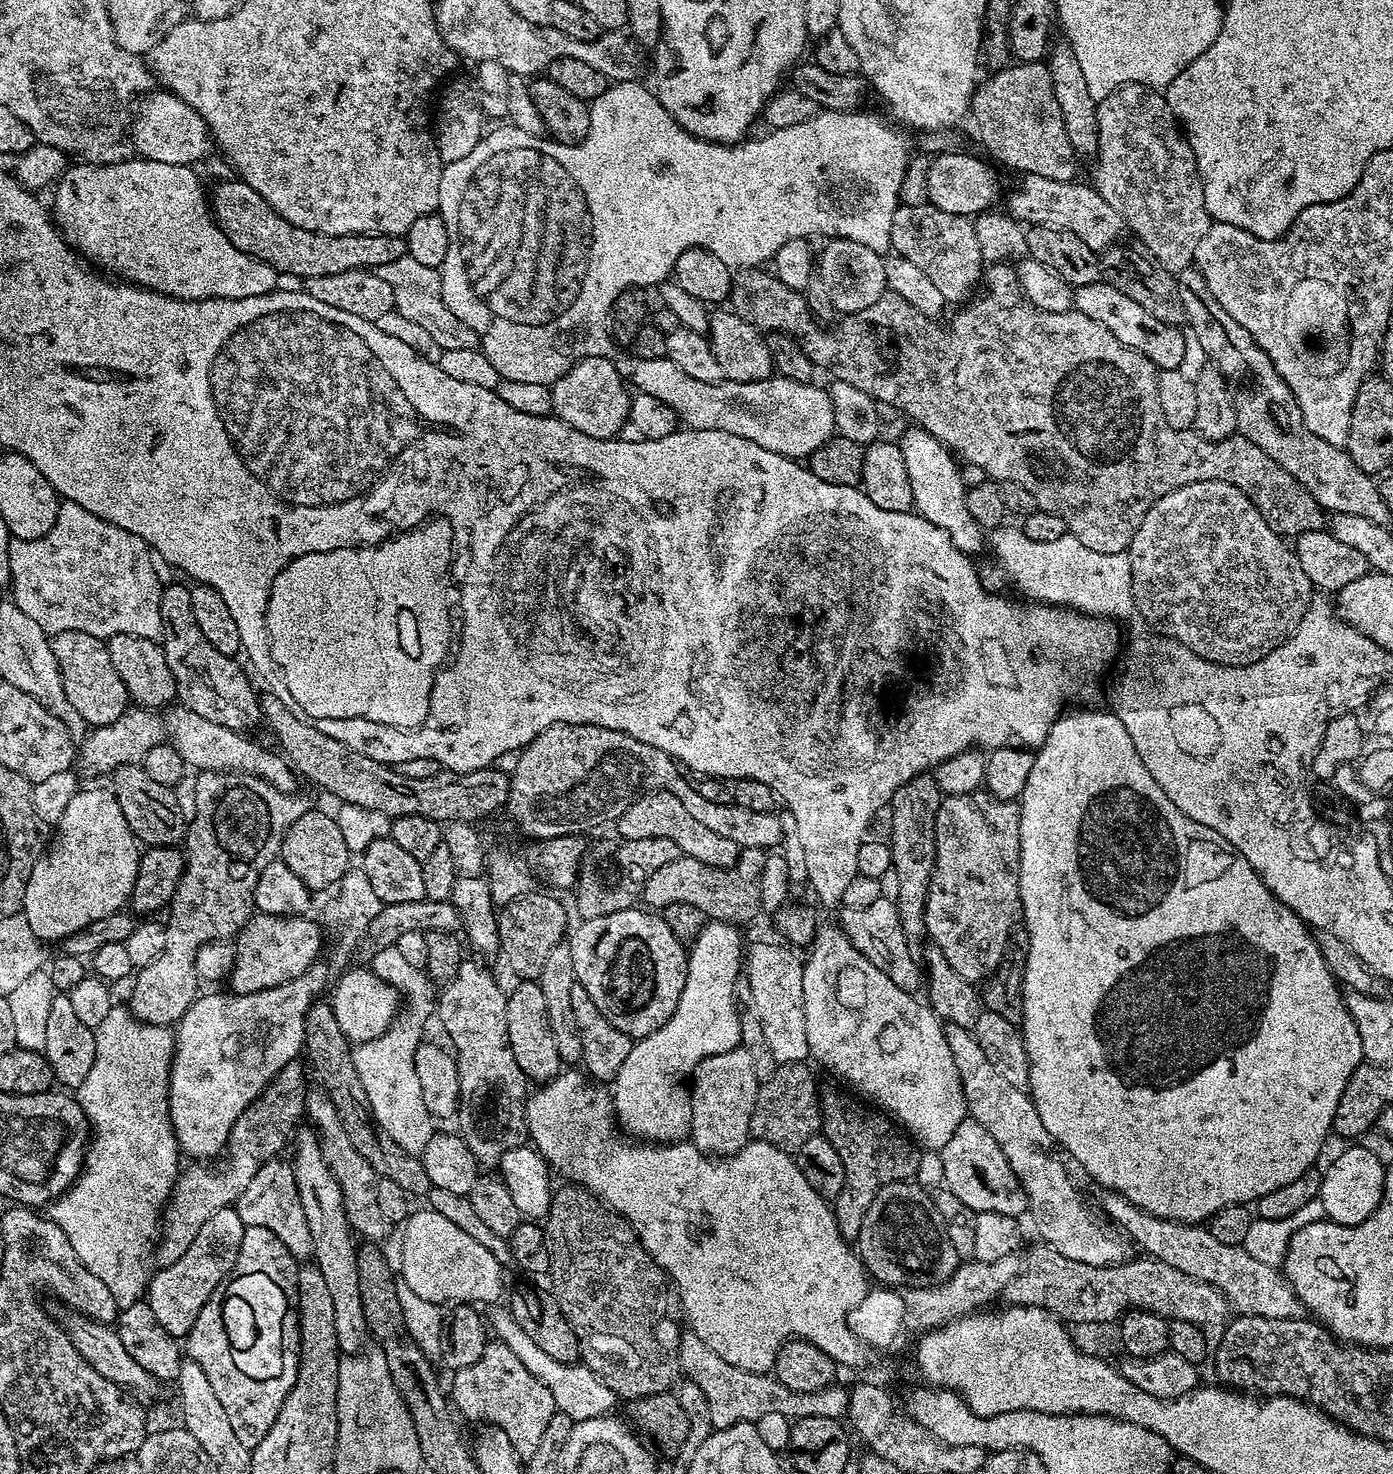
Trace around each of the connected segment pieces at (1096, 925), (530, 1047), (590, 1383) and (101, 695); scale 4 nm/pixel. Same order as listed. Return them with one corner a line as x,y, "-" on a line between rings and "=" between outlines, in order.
1072,710
1072,711
1069,711
1069,712
1068,712
1068,713
1067,713
1067,714
1066,714
1066,715
1063,715
1063,716
1062,716
1062,717
1061,717
1061,718
1060,718
1060,719
1059,719
1059,720
1056,720
1056,721
1055,721
1055,722
1054,722
1054,726
1053,726
1053,727
1052,727
1052,729
1051,729
1051,730
1050,730
1050,734
1049,734
1049,735
1048,735
1048,737
1047,737
1047,738
1046,738
1046,742
1045,742
1045,743
1044,743
1044,744
1041,744
1041,745
1040,745
1040,747
1039,747
1039,749
1038,749
1038,751
1037,751
1037,752
1036,752
1036,753
1035,753
1035,755
1034,755
1034,770
1030,770
1030,779
1028,779
1028,780
1027,780
1027,782
1026,782
1026,790
1022,790
1022,794
1021,794
1021,795
1020,795
1020,799
1019,799
1019,801
1018,801
1018,803
1019,803
1019,806
1020,806
1020,893
1021,893
1021,894
1022,894
1022,906
1023,906
1023,907
1024,907
1024,910
1023,910
1023,913
1022,913
1022,927
1023,927
1023,928
1024,928
1024,929
1025,929
1025,930
1026,930
1026,931
1027,931
1027,932
1028,932
1028,961
1027,961
1027,962
1026,962
1026,966
1025,966
1025,967
1024,967
1024,982
1023,982
1023,986
1024,986
1024,1023
1023,1023
1023,1025
1022,1025
1022,1035
1023,1035
1023,1038
1024,1038
1024,1045
1025,1045
1025,1046
1026,1046
1026,1054
1027,1054
1027,1055
1028,1055
1028,1061
1029,1061
1029,1062
1030,1062
1030,1082
1029,1082
1029,1083
1028,1083
1028,1088
1029,1088
1029,1089
1030,1089
1030,1095
1031,1095
1031,1097
1032,1097
1032,1101
1033,1101
1033,1102
1034,1102
1034,1106
1035,1106
1035,1107
1036,1107
1036,1109
1037,1109
1037,1110
1038,1110
1038,1118
1042,1118
1042,1126
1046,1126
1046,1130
1047,1130
1047,1131
1048,1131
1048,1132
1049,1132
1049,1134
1050,1134
1050,1135
1052,1135
1052,1138
1053,1138
1053,1141
1055,1141
1055,1143
1056,1143
1056,1144
1057,1144
1057,1145
1059,1145
1059,1144
1061,1144
1061,1146
1062,1146
1062,1147
1064,1147
1064,1148
1065,1148
1065,1150
1066,1150
1066,1151
1068,1151
1068,1152
1069,1152
1069,1154
1070,1154
1070,1155
1072,1155
1072,1156
1073,1156
1073,1158
1074,1158
1074,1159
1076,1159
1076,1160
1077,1160
1077,1162
1078,1162
1078,1163
1080,1163
1080,1164
1081,1164
1081,1166
1082,1166
1082,1167
1084,1167
1084,1168
1085,1168
1085,1170
1086,1170
1086,1171
1088,1171
1088,1172
1089,1172
1089,1174
1090,1174
1090,1175
1092,1175
1092,1176
1093,1176
1093,1178
1094,1178
1094,1179
1096,1179
1096,1180
1097,1180
1097,1182
1098,1182
1098,1183
1100,1183
1100,1184
1101,1184
1101,1185
1100,1185
1100,1186
1099,1186
1099,1187
1100,1187
1100,1188
1101,1188
1101,1189
1104,1189
1104,1190
1107,1190
1107,1191
1110,1191
1110,1192
1117,1192
1117,1193
1118,1193
1118,1194
1122,1194
1122,1195
1123,1195
1123,1196
1125,1196
1125,1198
1126,1198
1126,1199
1128,1199
1128,1200
1129,1200
1129,1201
1130,1201
1130,1202
1134,1202
1134,1206
1138,1206
1138,1207
1139,1207
1139,1208
1141,1208
1141,1209
1142,1209
1142,1210
1146,1210
1146,1211
1147,1211
1147,1212
1149,1212
1149,1213
1150,1213
1150,1214
1154,1214
1154,1215
1155,1215
1155,1216
1161,1216
1161,1217
1162,1217
1162,1218
1166,1218
1166,1219
1167,1219
1167,1220
1178,1220
1178,1221
1180,1221
1180,1223
1182,1223
1182,1224
1200,1224
1200,1223
1201,1223
1201,1222
1204,1222
1204,1221
1207,1221
1207,1219
1208,1219
1208,1217
1210,1217
1210,1216
1213,1216
1213,1214
1215,1214
1215,1213
1216,1213
1216,1212
1217,1212
1217,1211
1218,1211
1218,1210
1222,1210
1222,1209
1223,1209
1223,1208
1225,1208
1225,1207
1226,1207
1226,1206
1230,1206
1230,1205
1231,1205
1231,1204
1248,1204
1248,1203
1249,1203
1249,1202
1255,1202
1255,1201
1257,1201
1257,1200
1259,1200
1259,1199
1260,1199
1260,1196
1261,1196
1261,1195
1262,1195
1262,1194
1270,1194
1270,1190
1278,1190
1278,1186
1286,1186
1286,1182
1294,1182
1294,1178
1298,1178
1298,1177
1299,1177
1299,1176
1301,1176
1301,1175
1302,1175
1302,1174
1306,1174
1306,1173
1307,1173
1307,1172
1308,1172
1308,1169
1309,1169
1309,1168
1311,1168
1311,1167
1313,1167
1313,1165
1315,1165
1315,1164
1316,1164
1316,1163
1317,1163
1317,1161
1316,1161
1316,1159
1318,1159
1318,1158
1319,1158
1319,1156
1320,1156
1320,1151
1322,1151
1322,1150
1323,1150
1323,1148
1324,1148
1324,1139
1326,1139
1326,1138
1327,1138
1327,1136
1330,1136
1330,1133
1331,1133
1331,1132
1332,1132
1332,1119
1333,1119
1333,1118
1334,1118
1334,1110
1338,1110
1338,1098
1342,1098
1342,1094
1343,1094
1343,1093
1344,1093
1344,1091
1345,1091
1345,1090
1346,1090
1346,1082
1347,1082
1347,1081
1348,1081
1348,1079
1350,1079
1350,1077
1351,1077
1351,1076
1352,1076
1352,1075
1353,1075
1353,1074
1354,1074
1354,1070
1355,1070
1355,1069
1356,1069
1356,1068
1358,1068
1358,1067
1360,1067
1360,1065
1361,1065
1361,1063
1362,1063
1362,1061
1363,1061
1363,1060
1364,1060
1364,1059
1365,1059
1365,1057
1364,1057
1364,1054
1363,1054
1363,1050
1362,1050
1362,1046
1361,1046
1361,1045
1360,1045
1360,1044
1359,1044
1359,1034
1358,1034
1358,1028
1356,1028
1356,1026
1355,1026
1355,1022
1354,1022
1354,1021
1353,1021
1353,1020
1352,1020
1352,1016
1351,1016
1351,1014
1350,1014
1350,1013
1349,1013
1349,1012
1348,1012
1348,1006
1347,1006
1347,1003
1346,1003
1346,1000
1345,1000
1345,997
1344,997
1344,996
1342,996
1342,997
1340,997
1340,992
1341,992
1341,989
1340,989
1340,988
1339,988
1339,987
1338,987
1338,984
1337,984
1337,981
1335,981
1335,980
1333,980
1333,978
1332,978
1332,972
1331,972
1331,970
1330,970
1330,969
1328,969
1328,967
1327,967
1327,966
1326,966
1326,962
1325,962
1325,961
1324,961
1324,959
1323,959
1323,958
1322,958
1322,954
1321,954
1321,953
1320,953
1320,951
1319,951
1319,950
1318,950
1318,946
1317,946
1317,945
1316,945
1316,942
1317,942
1317,937
1316,937
1316,936
1315,936
1315,935
1313,935
1313,933
1312,933
1312,932
1311,932
1311,931
1310,931
1310,928
1309,928
1309,925
1307,925
1307,924
1305,924
1305,923
1304,923
1304,921
1303,921
1303,920
1301,920
1301,919
1300,919
1300,917
1299,917
1299,916
1297,916
1297,915
1296,915
1296,913
1295,913
1295,912
1292,912
1292,911
1291,911
1291,910
1289,910
1289,909
1288,909
1288,907
1287,907
1287,906
1285,906
1285,905
1284,905
1284,904
1283,904
1283,903
1282,903
1282,902
1281,902
1281,901
1280,901
1280,899
1278,899
1278,897
1276,897
1276,895
1275,895
1275,894
1273,894
1273,893
1272,893
1272,891
1271,891
1271,890
1270,890
1270,889
1269,889
1269,888
1268,888
1268,887
1266,887
1266,886
1265,886
1265,884
1264,884
1264,883
1263,883
1263,882
1262,882
1262,878
1261,878
1261,877
1260,877
1260,876
1259,876
1259,874
1257,874
1257,872
1256,872
1256,871
1255,871
1255,870
1253,870
1253,868
1252,868
1252,867
1251,867
1251,866
1250,866
1250,862
1246,862
1246,858
1242,858
1242,854
1241,854
1241,853
1240,853
1240,852
1239,852
1239,851
1238,851
1238,850
1234,850
1234,846
1230,846
1230,842
1226,842
1226,838
1222,838
1222,834
1218,834
1218,830
1210,830
1210,826
1202,826
1202,822
1194,822
1194,818
1190,818
1190,817
1189,817
1189,816
1187,816
1187,815
1186,815
1186,814
1182,814
1182,810
1178,810
1178,806
1174,806
1174,802
1170,802
1170,798
1166,798
1166,790
1162,790
1162,786
1158,786
1158,782
1154,782
1154,774
1150,774
1150,770
1146,770
1146,762
1142,762
1142,758
1138,758
1138,750
1134,750
1134,741
1133,741
1133,740
1131,740
1131,738
1130,738
1130,734
1126,734
1126,726
1122,726
1122,722
1121,722
1121,721
1120,721
1120,717
1119,717
1119,716
1117,716
1117,715
1116,715
1116,713
1115,713
1115,711
1112,711
1112,710
1108,710
1108,712
1092,712
1092,711
1096,711
1096,710
=
520,980
517,985
516,989
508,992
506,1002
506,1034
510,1050
514,1054
514,1062
521,1077
529,1081
547,1082
560,1075
562,1061
558,1054
558,1042
554,1040
554,1030
550,1028
546,997
542,994
542,986
536,980
=
496,1306
491,1309
493,1312
492,1320
490,1316
490,1328
495,1339
510,1346
510,1350
514,1350
514,1354
518,1354
518,1358
522,1358
522,1364
547,1386
559,1411
567,1413
574,1422
606,1416
613,1411
612,1407
618,1404
618,1397
615,1392
610,1390
610,1386
606,1386
604,1380
601,1380
596,1373
591,1372
583,1363
567,1364
560,1362
558,1358
550,1358
550,1354
546,1354
546,1350
541,1350
530,1339
530,1334
526,1334
526,1330
522,1330
522,1326
518,1326
511,1311
507,1307
502,1307
=
82,630
57,632
51,637
51,642
58,670
62,674
62,686
66,686
66,698
70,698
70,706
82,714
85,725
101,728
110,722
118,722
118,718
122,718
128,711
130,701
122,678
118,678
118,670
114,670
114,662
110,662
107,643
94,634
82,634

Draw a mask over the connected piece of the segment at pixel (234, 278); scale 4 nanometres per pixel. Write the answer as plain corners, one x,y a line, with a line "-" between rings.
125,158
116,164
76,162
65,168
64,175
54,185
54,219
64,239
85,260
99,266
105,273
115,274
121,281
183,300
254,298
277,287
277,272
266,262
238,250
238,246
231,244
217,226
210,211
206,188
200,185
195,167
132,159

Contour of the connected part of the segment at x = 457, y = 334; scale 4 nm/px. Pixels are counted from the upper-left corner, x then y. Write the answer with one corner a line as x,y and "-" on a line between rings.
405,254
402,258
394,258
394,262
386,262
386,266
378,266
374,271
378,278
382,278
394,290
395,312
402,314
402,318
410,318
418,326
422,326
429,332
430,338
438,342
441,350
466,350
477,347
478,338
450,306
442,298
442,282
440,273
435,268
418,262
410,255

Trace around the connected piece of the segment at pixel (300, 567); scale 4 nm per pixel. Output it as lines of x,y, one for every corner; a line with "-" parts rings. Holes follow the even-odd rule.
429,518
423,524
416,525
415,528
401,531
393,534
387,540
383,540
381,544
366,544
363,548
335,548
334,550
326,550
325,552
307,552
298,558
294,558
285,566
278,574
278,578
274,578
274,582
270,586
270,594
268,595
268,609
264,617
268,623
268,646
272,650
272,657
279,668
282,678
286,678
286,690
290,690
290,695
294,697
294,702
298,702
298,706
302,706
304,716
309,721
315,722
318,718
366,718
370,722
382,722
389,724
395,728
419,728
429,719
431,708
429,706
430,698
434,695
434,683
438,669
445,663
449,657
448,646
450,644
450,612
448,610
448,580
450,584
450,571
454,562
454,537
452,534
452,526
443,518
-
405,612
408,616
416,616
416,632
420,635
420,653
417,656
411,656
404,649
404,644
400,641
400,615

